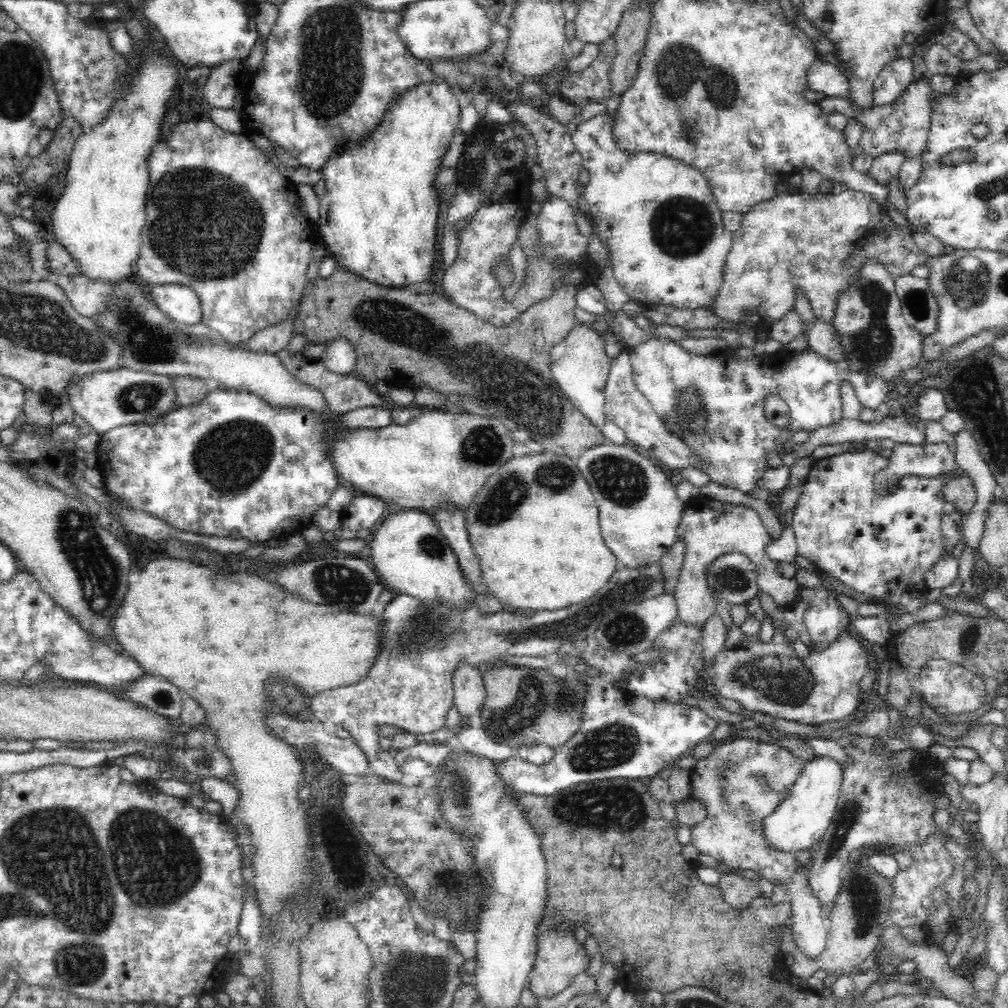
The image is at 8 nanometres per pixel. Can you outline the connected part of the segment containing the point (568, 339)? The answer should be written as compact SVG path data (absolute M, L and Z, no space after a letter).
M584 324L572 326L570 332L547 351L550 372L571 403L596 427L602 429L605 416L605 384L611 360L604 354L604 344L596 329L588 330Z

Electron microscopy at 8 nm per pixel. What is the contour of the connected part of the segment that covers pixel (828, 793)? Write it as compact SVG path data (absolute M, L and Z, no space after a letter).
M816 756L808 766L804 764L804 770L800 772L788 795L780 806L764 820L765 838L770 846L776 846L778 850L802 852L816 848L816 845L828 827L838 806L838 798L841 792L843 768L831 757Z

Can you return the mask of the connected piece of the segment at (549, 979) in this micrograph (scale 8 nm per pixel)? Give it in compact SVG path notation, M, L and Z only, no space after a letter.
M556 928L552 932L540 931L537 934L537 955L528 980L530 992L535 997L552 998L554 994L560 994L572 984L574 976L578 976L588 967L589 959L584 952L584 944L578 944L576 934L572 936L570 932L572 931L569 928Z

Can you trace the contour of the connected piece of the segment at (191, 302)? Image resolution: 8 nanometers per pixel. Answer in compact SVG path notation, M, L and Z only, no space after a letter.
M181 284L151 285L150 294L158 309L174 323L195 325L201 323L202 308L198 295L189 286Z

